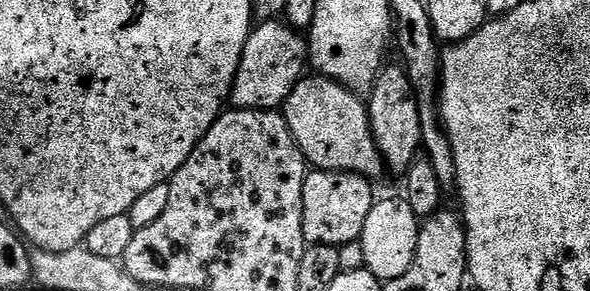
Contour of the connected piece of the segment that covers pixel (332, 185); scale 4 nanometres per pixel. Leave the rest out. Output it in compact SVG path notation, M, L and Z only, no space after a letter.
M311 169L307 172L307 180L305 181L305 189L303 190L303 242L307 245L329 245L330 247L343 247L346 243L360 242L365 229L365 221L369 218L369 209L373 209L373 205L377 201L377 194L371 188L372 180L366 175L354 175L352 171L320 171Z

